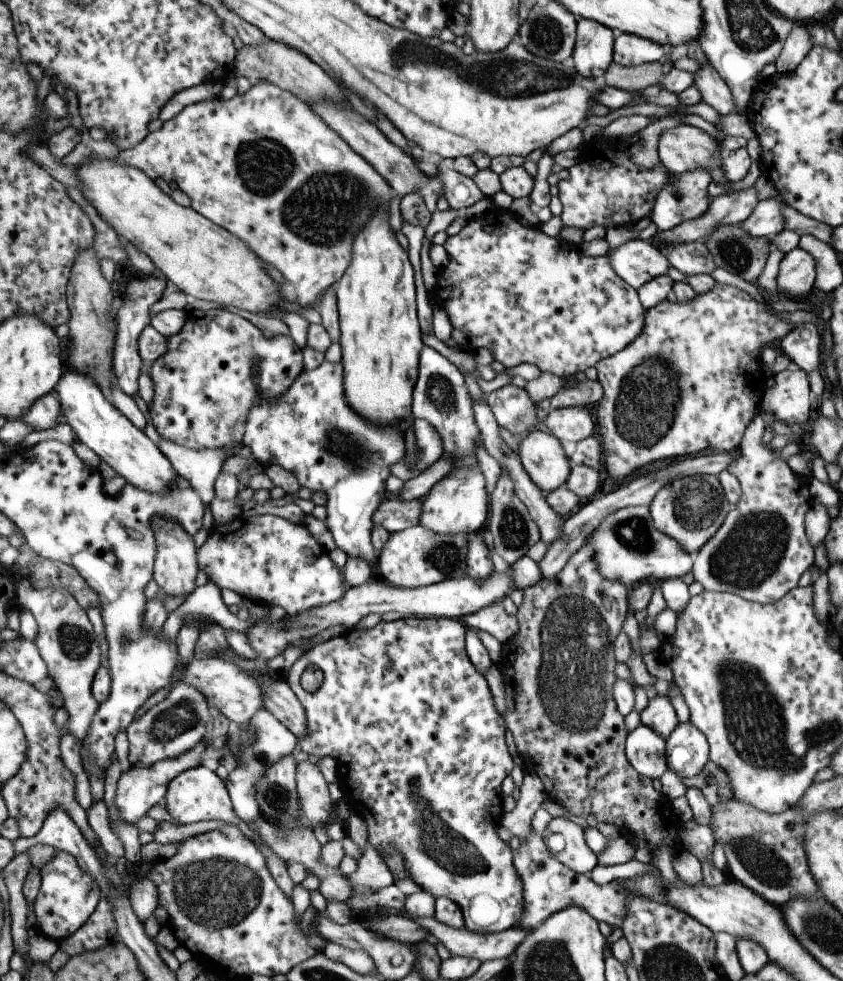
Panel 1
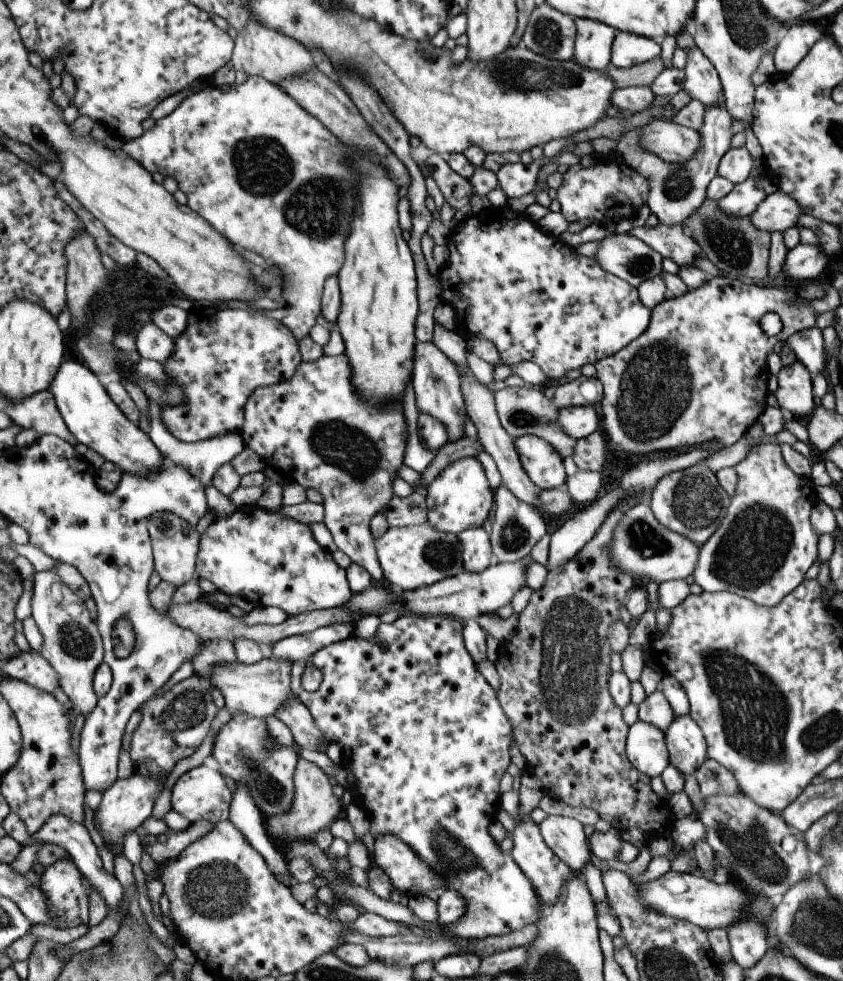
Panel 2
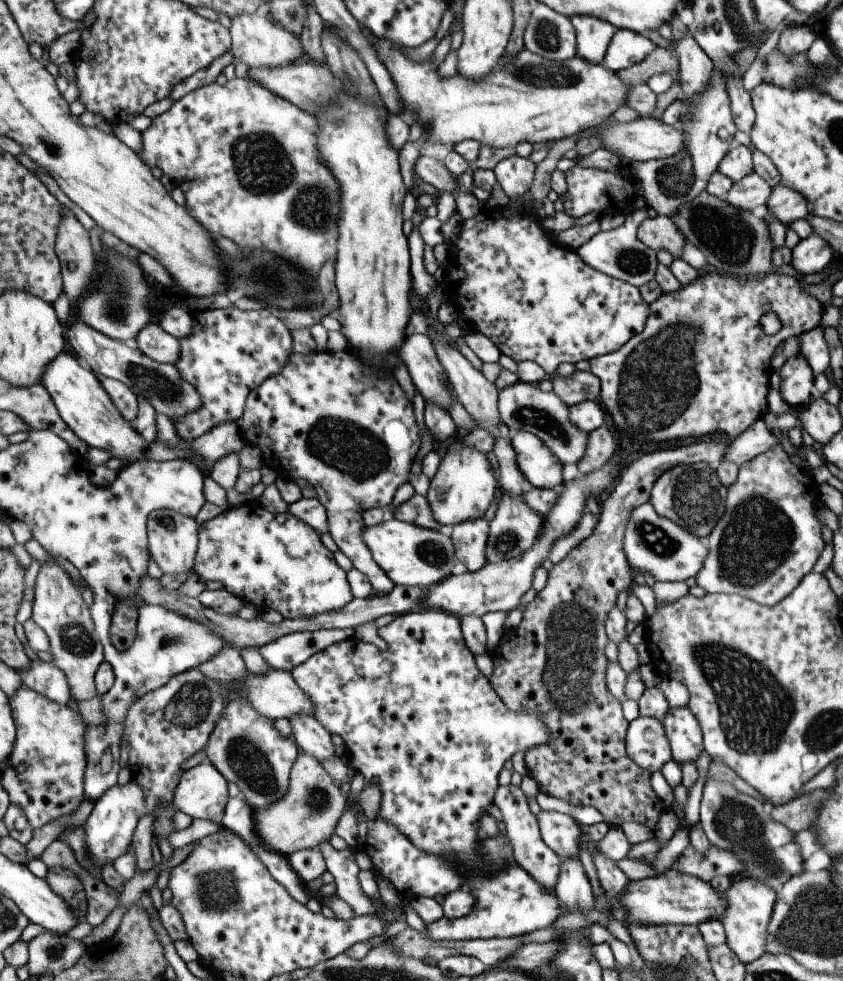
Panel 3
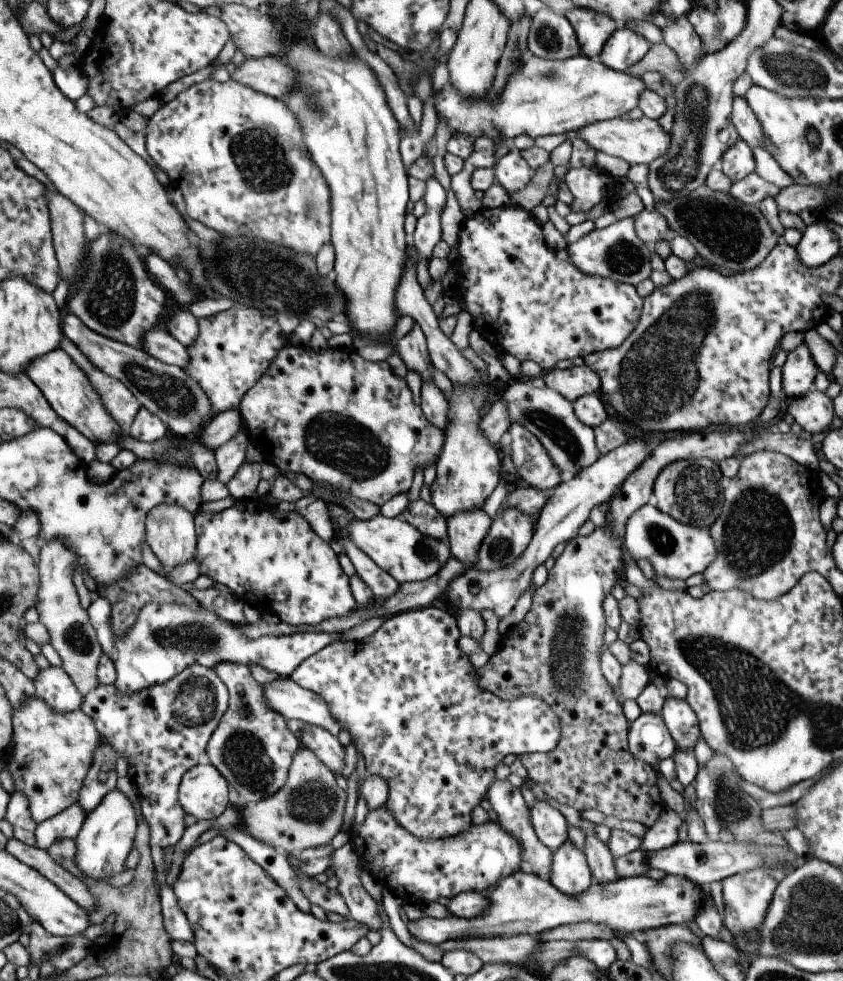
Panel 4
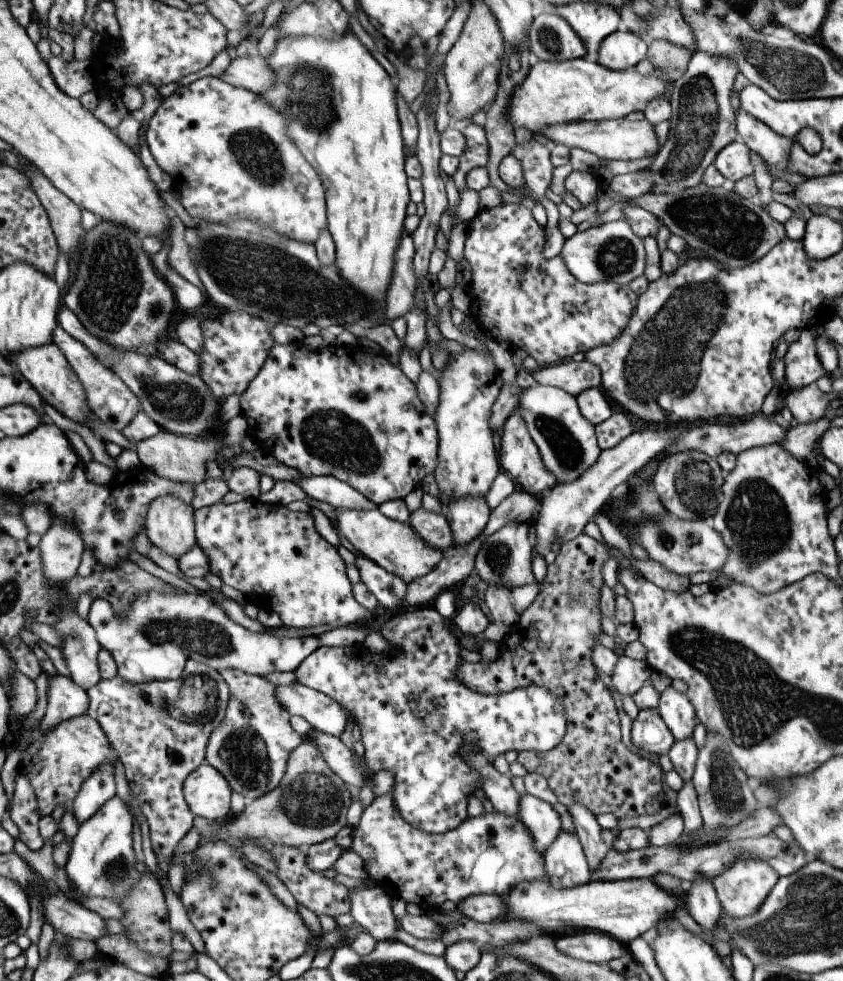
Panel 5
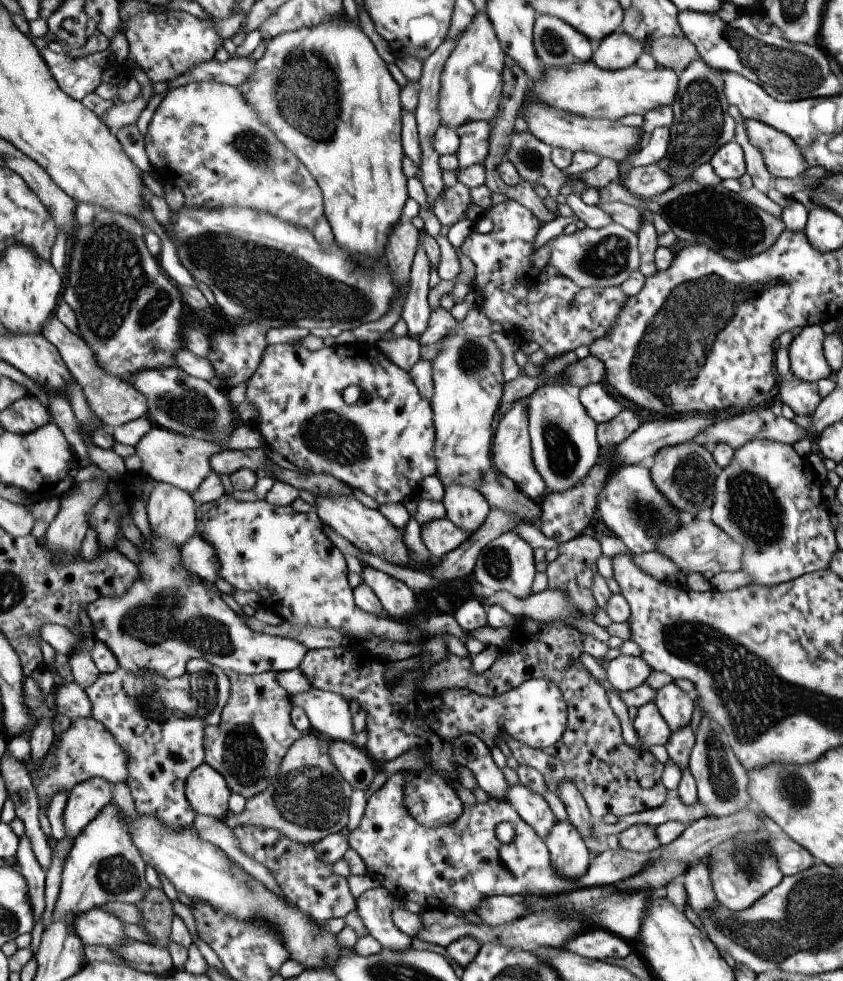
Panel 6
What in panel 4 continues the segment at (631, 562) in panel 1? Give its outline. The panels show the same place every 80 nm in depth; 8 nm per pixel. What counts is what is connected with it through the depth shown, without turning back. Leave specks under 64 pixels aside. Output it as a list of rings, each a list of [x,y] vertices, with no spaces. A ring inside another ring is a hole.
[[[645,503],[634,510],[625,524],[625,548],[631,561],[646,560],[655,576],[685,580],[705,567],[715,558],[716,548],[707,529],[698,529],[659,512],[651,504]]]

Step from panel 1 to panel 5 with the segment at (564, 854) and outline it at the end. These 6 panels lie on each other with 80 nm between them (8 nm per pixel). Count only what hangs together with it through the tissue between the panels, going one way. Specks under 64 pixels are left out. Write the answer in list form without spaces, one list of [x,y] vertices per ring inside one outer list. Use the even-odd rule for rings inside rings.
[[[520,795],[518,820],[541,849],[546,849],[560,833],[559,814],[547,802],[532,795]]]

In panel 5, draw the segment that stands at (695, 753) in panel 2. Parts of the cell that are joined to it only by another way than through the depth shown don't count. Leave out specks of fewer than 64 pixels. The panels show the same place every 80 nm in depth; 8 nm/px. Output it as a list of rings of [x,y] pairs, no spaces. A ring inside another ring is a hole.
[[[667,687],[660,693],[656,709],[675,741],[691,738],[697,720],[685,694]]]

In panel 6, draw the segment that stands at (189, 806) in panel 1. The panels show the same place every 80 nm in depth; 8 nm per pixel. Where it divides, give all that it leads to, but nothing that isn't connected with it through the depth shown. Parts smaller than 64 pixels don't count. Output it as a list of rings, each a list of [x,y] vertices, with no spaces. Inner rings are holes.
[[[207,762],[187,779],[187,798],[196,812],[203,816],[213,816],[221,821],[227,821],[230,816],[231,792],[232,789],[224,775]]]

